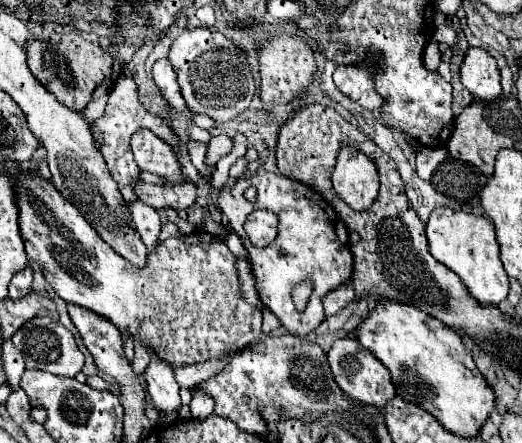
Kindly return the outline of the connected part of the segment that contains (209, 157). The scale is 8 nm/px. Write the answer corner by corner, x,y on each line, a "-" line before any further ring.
219,135
219,137
211,137
209,145
207,145
207,155
205,155
205,165
207,169
213,173
215,171
215,165
217,161
227,155
233,147
233,141
227,137
227,135

